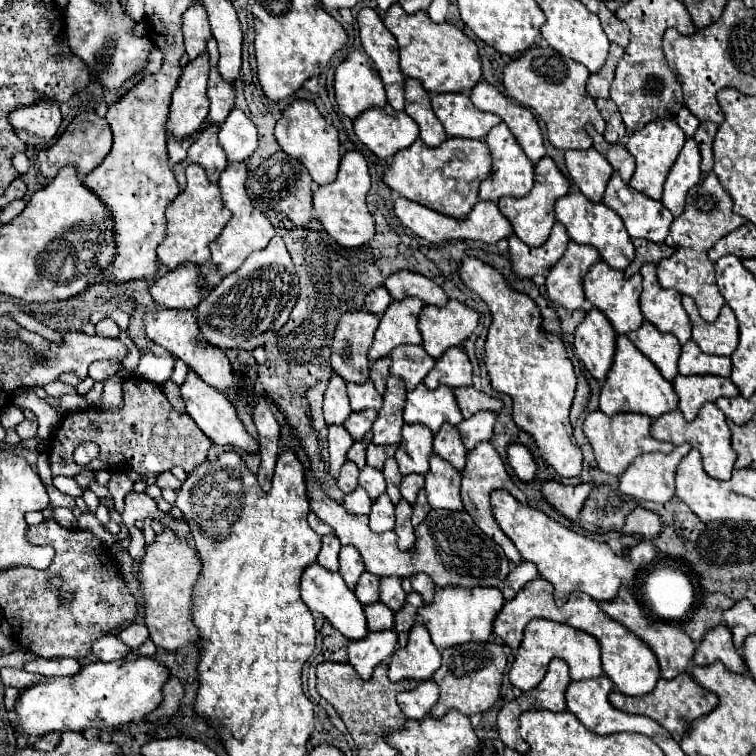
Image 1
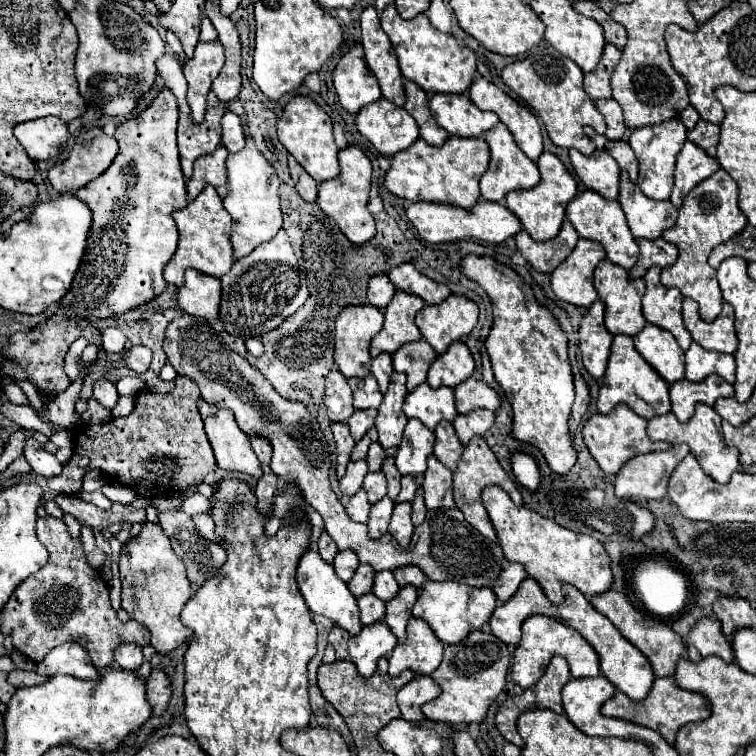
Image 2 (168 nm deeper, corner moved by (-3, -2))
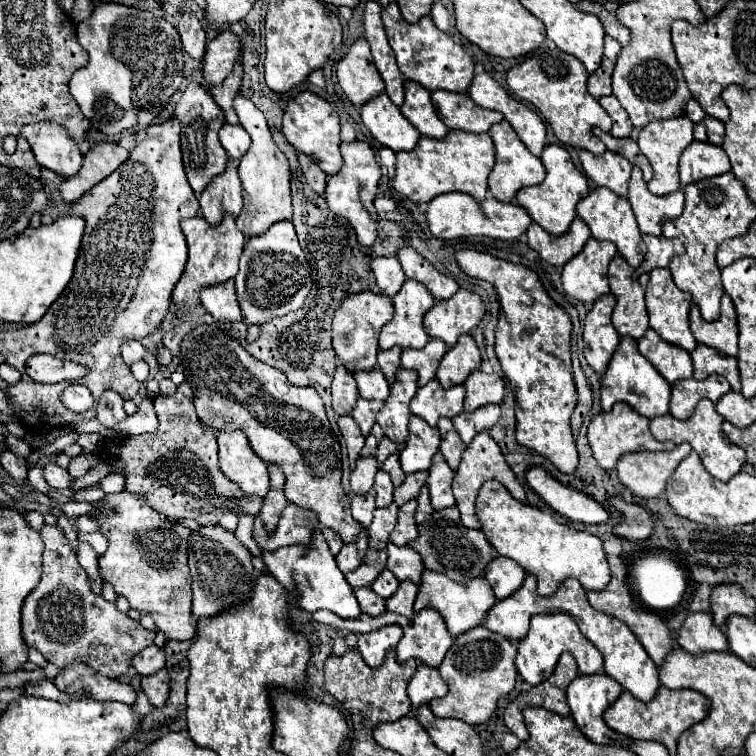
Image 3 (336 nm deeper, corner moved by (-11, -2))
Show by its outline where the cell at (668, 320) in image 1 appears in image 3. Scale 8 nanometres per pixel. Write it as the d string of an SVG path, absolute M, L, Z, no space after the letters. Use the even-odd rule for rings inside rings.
M653 268L649 272L649 286L647 286L647 312L649 312L649 322L651 328L669 344L677 344L685 348L687 352L693 352L697 342L689 330L689 306L691 306L691 294L683 292L675 286L671 272L667 268Z

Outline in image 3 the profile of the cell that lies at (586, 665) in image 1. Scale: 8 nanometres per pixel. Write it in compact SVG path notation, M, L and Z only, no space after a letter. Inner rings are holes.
M559 612L557 614L537 614L531 618L531 630L517 646L515 666L525 682L529 682L531 686L537 686L553 674L555 664L563 652L571 652L575 656L581 674L603 674L601 652L579 632L579 626L575 624L571 616L559 614Z

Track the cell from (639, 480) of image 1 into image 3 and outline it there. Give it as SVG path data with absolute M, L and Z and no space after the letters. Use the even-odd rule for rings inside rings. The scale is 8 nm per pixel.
M679 444L671 452L631 452L619 458L617 476L633 494L641 498L657 498L663 496L667 478L689 452L689 444Z

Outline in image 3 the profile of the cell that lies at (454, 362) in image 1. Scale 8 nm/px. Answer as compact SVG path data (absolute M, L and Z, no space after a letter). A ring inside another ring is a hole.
M463 334L459 342L443 356L437 370L437 380L443 384L443 388L463 384L465 378L479 368L479 364L481 364L481 354L473 336Z

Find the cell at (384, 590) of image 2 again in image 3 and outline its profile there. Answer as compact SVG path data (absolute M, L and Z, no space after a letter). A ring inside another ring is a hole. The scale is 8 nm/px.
M387 568L377 576L377 580L373 582L373 592L377 594L377 596L381 596L381 598L389 598L395 590L397 590L397 586L399 586L399 582L395 580L395 576L393 576L393 572L389 572Z

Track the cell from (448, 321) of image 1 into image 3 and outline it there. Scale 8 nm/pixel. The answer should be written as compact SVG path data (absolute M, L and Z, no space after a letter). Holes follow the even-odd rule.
M459 288L451 298L435 302L435 306L425 314L423 324L431 338L439 338L447 348L453 348L461 334L467 334L481 322L483 314L485 306L479 294Z

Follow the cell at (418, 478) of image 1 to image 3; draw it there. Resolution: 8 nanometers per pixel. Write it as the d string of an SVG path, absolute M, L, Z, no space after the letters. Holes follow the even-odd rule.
M413 472L413 474L409 474L405 478L405 482L399 488L395 488L395 504L403 506L405 502L417 498L417 494L419 494L421 486L425 484L425 480L427 480L427 472Z

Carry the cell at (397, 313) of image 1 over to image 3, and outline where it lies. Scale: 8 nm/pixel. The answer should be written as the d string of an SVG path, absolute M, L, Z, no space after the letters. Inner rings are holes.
M405 280L393 296L395 316L381 328L379 348L423 348L429 336L423 330L423 316L435 304L433 294L417 280Z

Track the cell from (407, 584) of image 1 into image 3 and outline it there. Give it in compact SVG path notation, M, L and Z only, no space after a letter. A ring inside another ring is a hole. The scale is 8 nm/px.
M387 544L387 568L395 574L395 578L401 582L401 580L413 580L415 584L419 584L421 580L421 572L425 570L423 562L421 562L421 556L409 548L409 546L395 546L395 544Z

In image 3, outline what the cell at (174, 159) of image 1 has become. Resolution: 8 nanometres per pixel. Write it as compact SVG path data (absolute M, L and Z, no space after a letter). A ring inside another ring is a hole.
M191 82L181 100L177 102L173 114L173 118L177 118L181 122L181 152L183 152L183 164L185 164L185 172L187 172L187 180L195 192L195 196L199 196L207 184L211 184L211 180L215 176L219 176L225 166L227 166L227 154L223 152L221 144L219 144L219 138L217 138L217 132L219 128L225 124L223 120L223 112L219 112L219 106L213 104L209 92Z

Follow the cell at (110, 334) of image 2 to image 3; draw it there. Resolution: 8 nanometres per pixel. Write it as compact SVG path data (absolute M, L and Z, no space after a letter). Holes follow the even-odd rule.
M127 340L127 344L123 344L123 348L121 348L121 354L123 354L127 366L131 366L131 364L143 360L145 352L147 352L147 350L145 350L143 344L137 342L137 340Z

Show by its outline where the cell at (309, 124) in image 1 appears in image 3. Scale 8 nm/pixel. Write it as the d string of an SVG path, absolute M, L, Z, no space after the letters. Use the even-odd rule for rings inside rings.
M313 92L297 94L285 110L283 134L295 146L297 152L311 156L325 174L335 174L343 166L341 152L339 152L339 142L341 142L339 140L339 116L333 110L333 106L327 100L323 100L321 96L317 96Z

